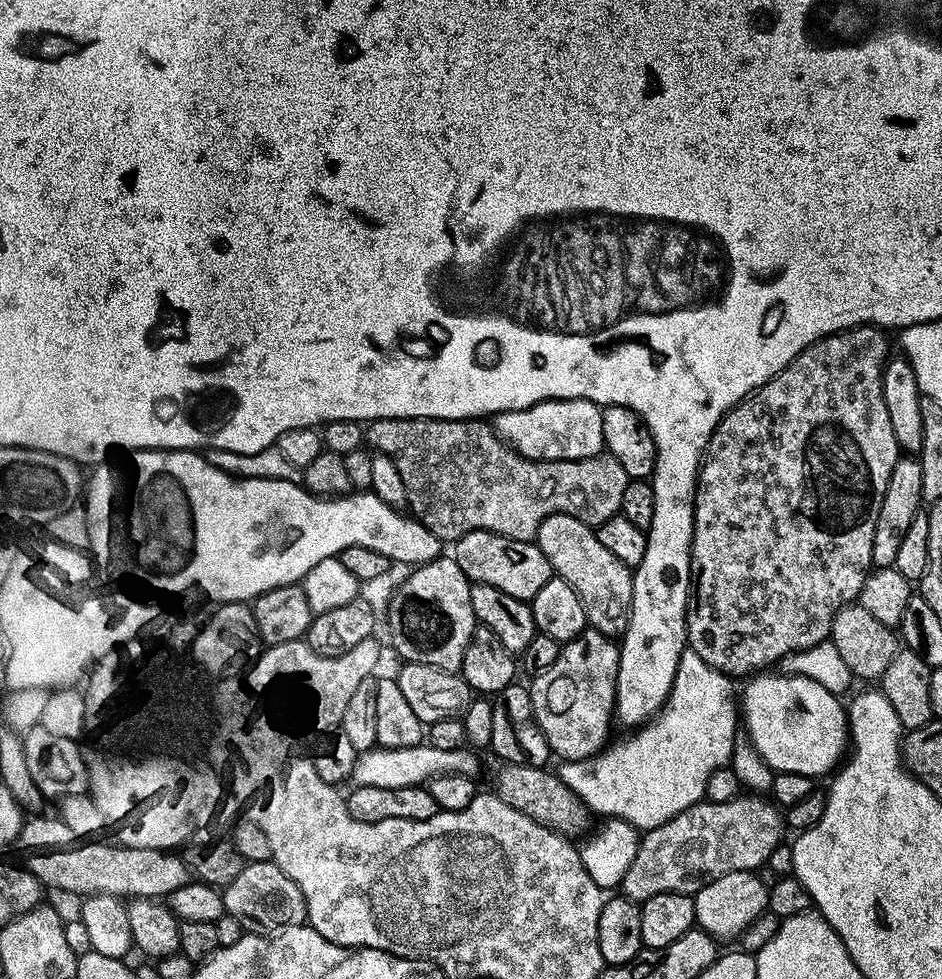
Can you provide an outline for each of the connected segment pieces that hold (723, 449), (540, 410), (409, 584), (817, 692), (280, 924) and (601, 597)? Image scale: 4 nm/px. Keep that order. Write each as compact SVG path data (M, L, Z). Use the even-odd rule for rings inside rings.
M861 326L858 328L848 328L844 332L835 332L829 336L823 336L820 340L815 340L802 354L798 354L789 362L785 368L777 374L772 380L757 388L756 391L740 401L729 410L726 415L718 422L714 434L704 451L704 459L700 462L700 472L696 476L696 505L694 506L694 530L692 531L692 587L688 589L688 639L687 647L702 658L714 670L723 672L729 678L736 676L747 677L749 674L759 673L761 670L768 670L771 666L779 665L782 658L786 658L791 652L801 652L810 646L818 646L823 640L829 639L832 635L832 623L837 612L841 608L847 608L859 597L862 590L862 582L866 582L868 573L872 571L874 565L872 562L872 551L874 550L874 522L878 522L878 509L882 506L882 494L886 494L886 482L890 482L890 473L894 471L894 466L900 461L902 449L894 438L894 430L890 426L890 413L886 411L886 402L882 398L882 374L884 365L890 359L888 352L888 340L885 333L876 326Z
M543 400L522 410L498 412L494 417L496 435L527 460L585 460L605 451L602 438L602 408L593 400Z
M441 554L436 559L415 567L413 572L393 594L388 604L388 632L395 652L405 663L434 666L443 672L459 673L462 654L478 626L474 606L470 606L472 581L462 566L451 555Z
M772 674L753 675L744 688L744 697L738 700L752 749L770 765L773 773L827 777L845 759L850 748L848 713L845 705L840 705L841 697L810 678L768 675Z
M271 860L245 863L242 874L222 889L224 910L241 924L245 933L271 936L288 928L301 927L308 919L308 903L296 883Z
M550 514L550 518L546 518L542 522L534 543L542 550L542 554L546 554L553 573L576 591L582 606L586 610L589 625L595 631L601 632L603 636L623 637L624 631L628 629L630 614L632 613L633 569L627 568L622 562L618 562L618 558L614 558L614 554L610 554L610 550L606 550L606 546L602 546L602 542L598 542L596 528L591 524L584 524L570 514Z

